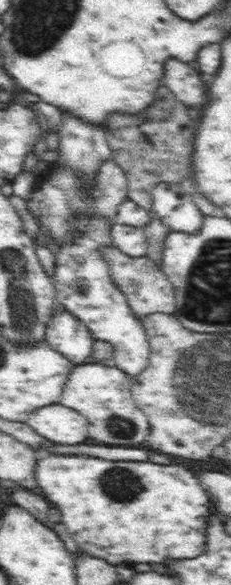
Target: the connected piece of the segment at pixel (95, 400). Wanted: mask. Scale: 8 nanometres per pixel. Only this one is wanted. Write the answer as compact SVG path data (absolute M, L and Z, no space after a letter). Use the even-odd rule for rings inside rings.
M89 362L76 365L68 375L62 389L60 404L81 413L88 421L88 437L97 443L107 443L107 446L135 447L143 443L149 435L147 419L132 395L132 377L115 368L110 362ZM117 423L117 425L113 425ZM113 429L133 429L127 437L115 435Z

